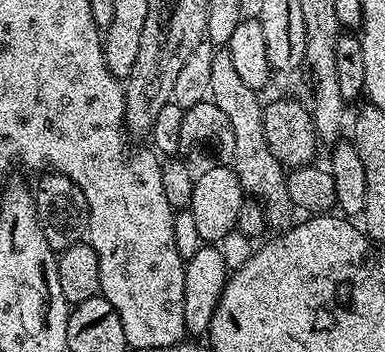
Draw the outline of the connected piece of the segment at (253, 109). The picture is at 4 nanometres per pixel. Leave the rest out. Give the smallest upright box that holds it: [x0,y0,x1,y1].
[208,48,296,230]

